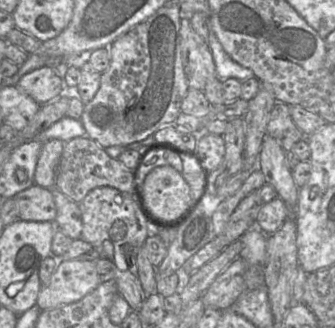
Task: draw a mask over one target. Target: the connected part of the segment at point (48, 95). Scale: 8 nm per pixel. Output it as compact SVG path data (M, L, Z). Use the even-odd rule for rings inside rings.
M48 65L23 75L17 86L40 105L53 101L67 90L64 80Z

